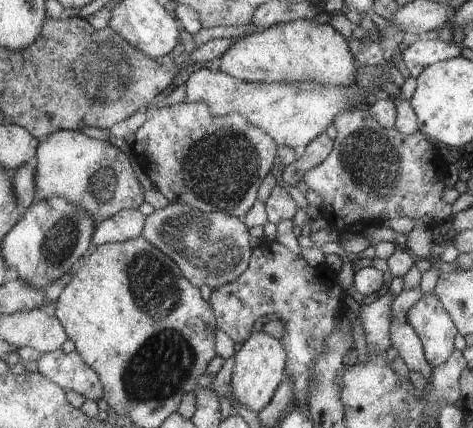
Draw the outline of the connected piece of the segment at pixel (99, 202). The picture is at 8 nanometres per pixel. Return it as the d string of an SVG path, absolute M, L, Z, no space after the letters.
M63 129L41 139L35 158L37 199L66 198L91 214L97 225L122 210L135 210L143 204L143 188L133 174L129 156L109 141L91 138L81 131Z

